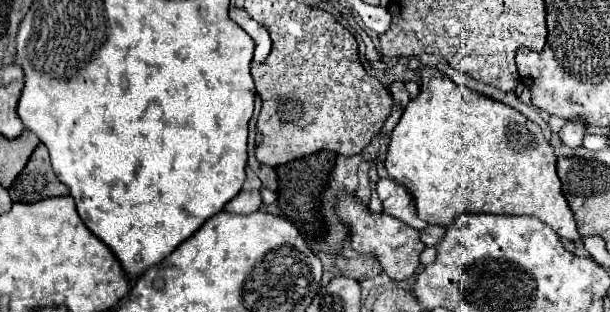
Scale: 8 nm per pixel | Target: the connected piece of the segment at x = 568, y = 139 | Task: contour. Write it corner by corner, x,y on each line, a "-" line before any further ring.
576,119
576,121
566,121
566,125
560,129
558,135
564,145
576,149
576,147
582,147
584,133
586,133
586,125
580,119

